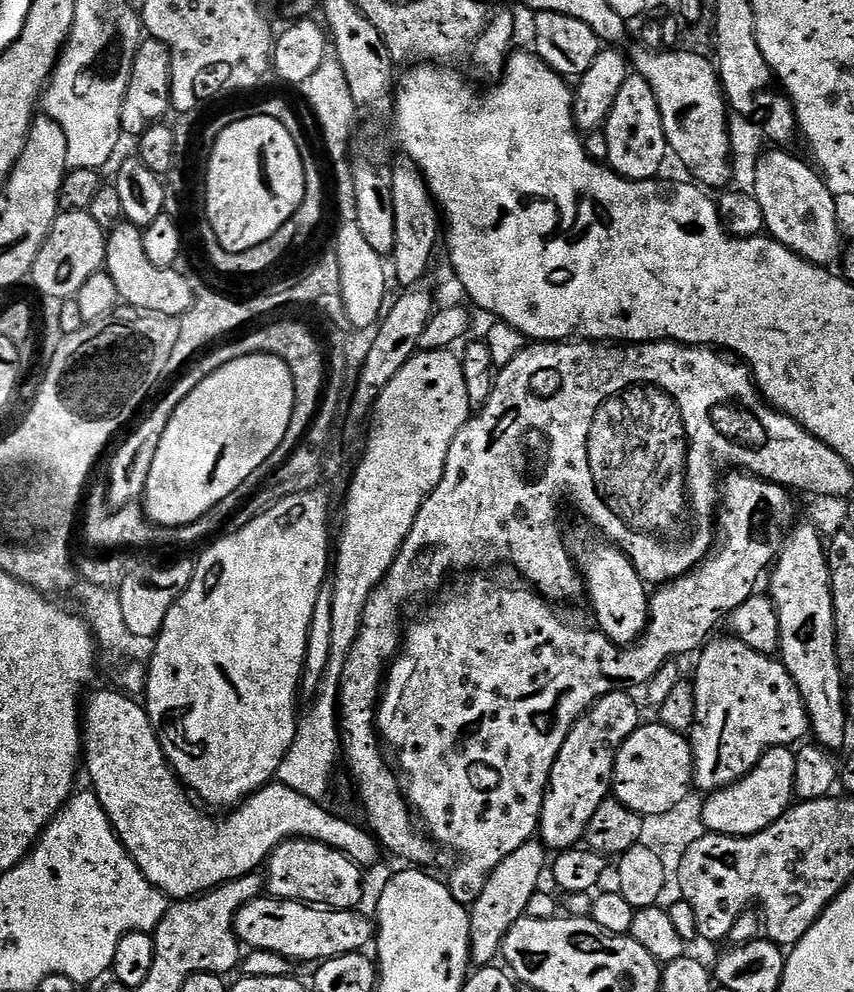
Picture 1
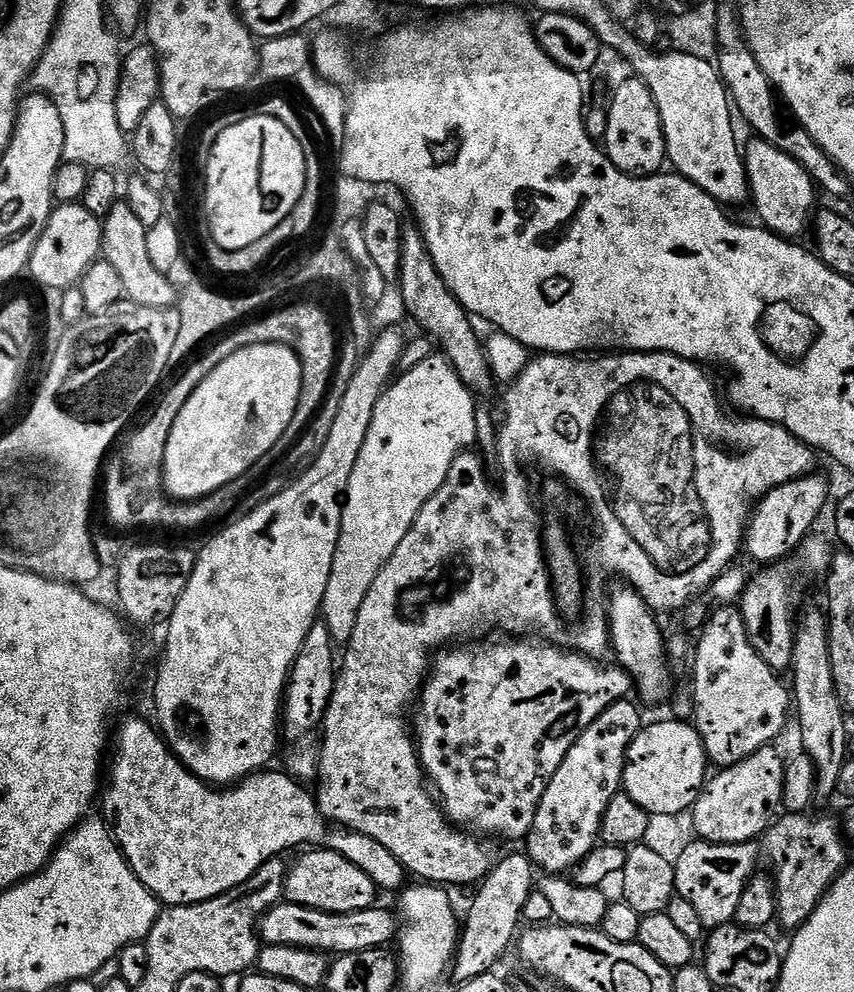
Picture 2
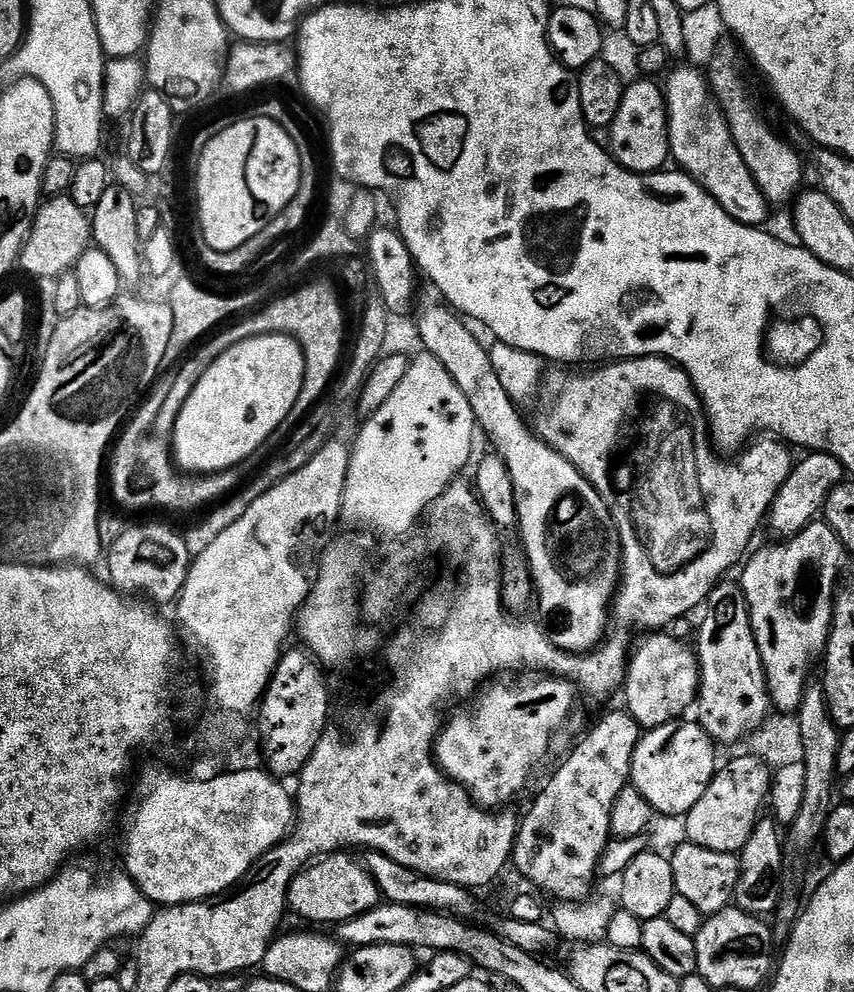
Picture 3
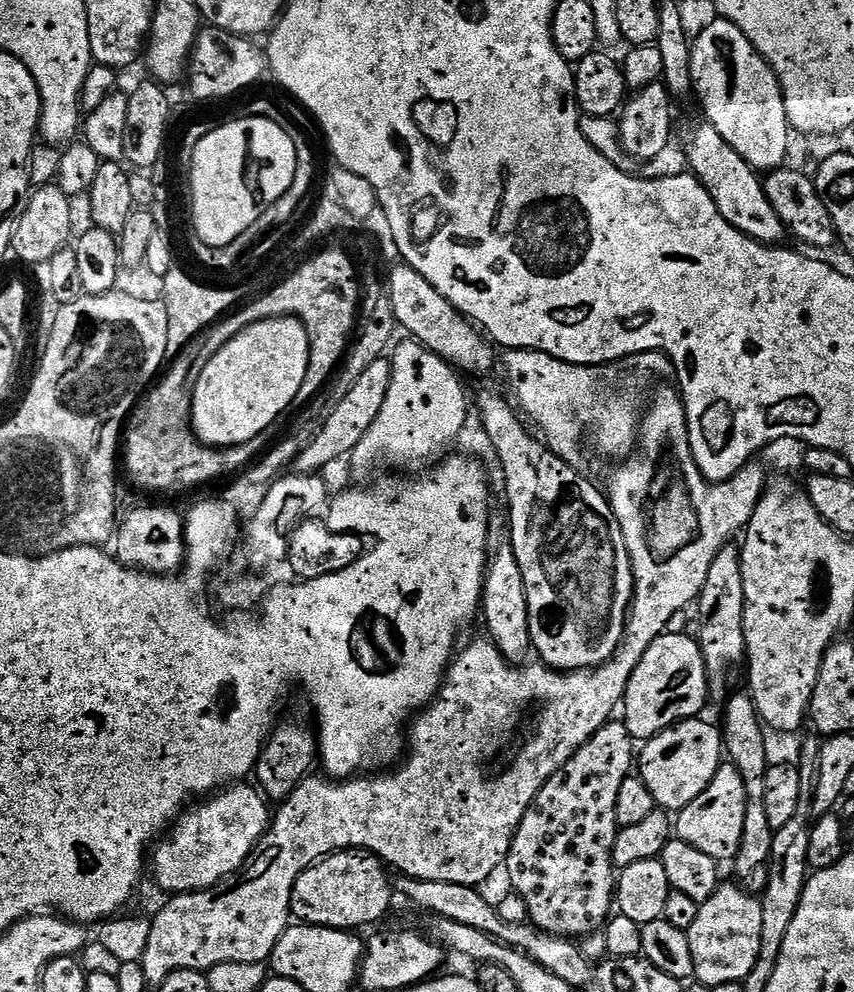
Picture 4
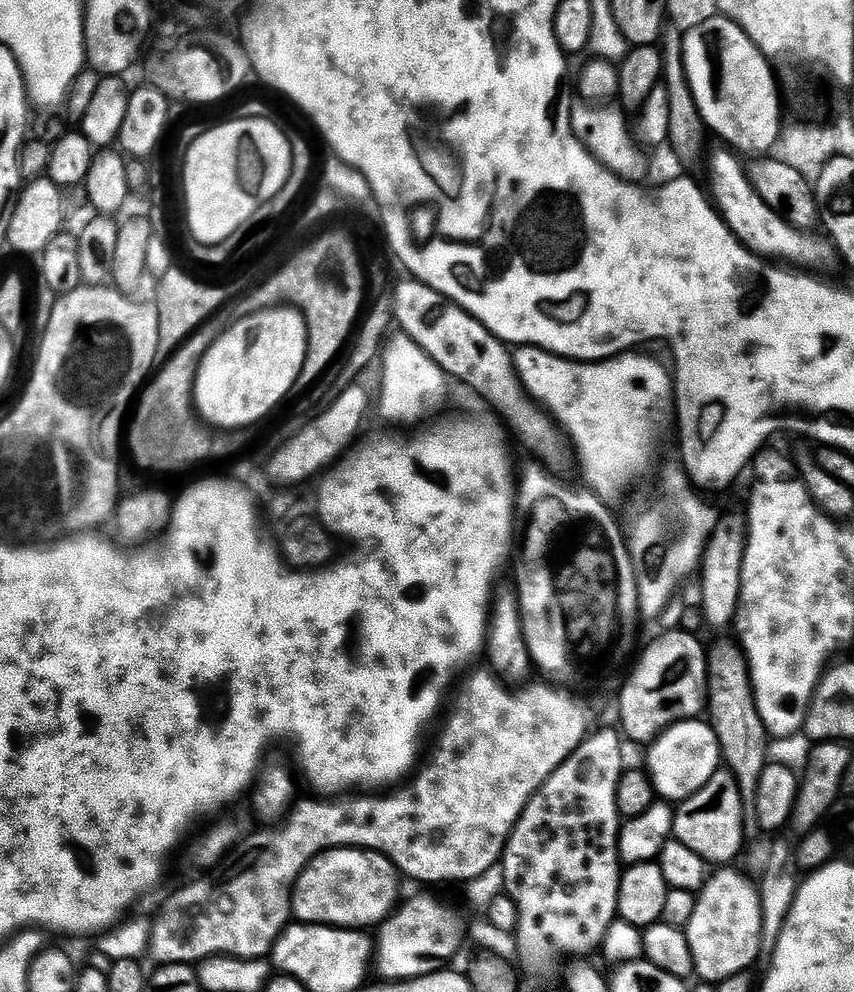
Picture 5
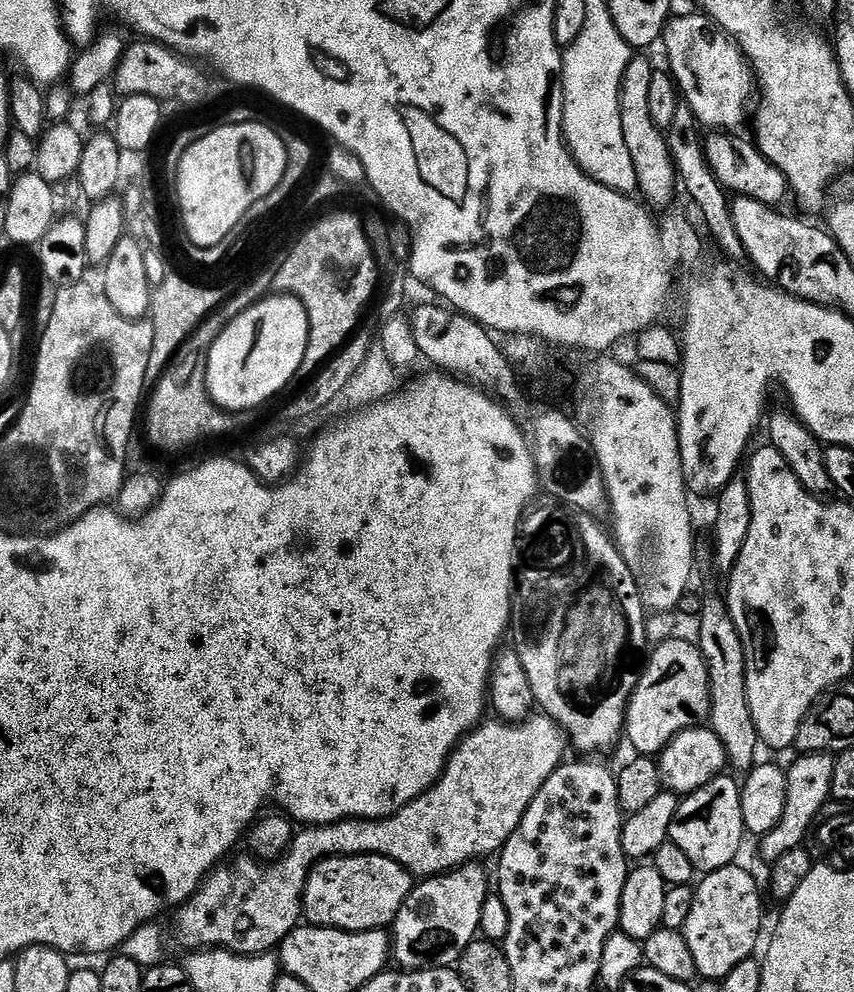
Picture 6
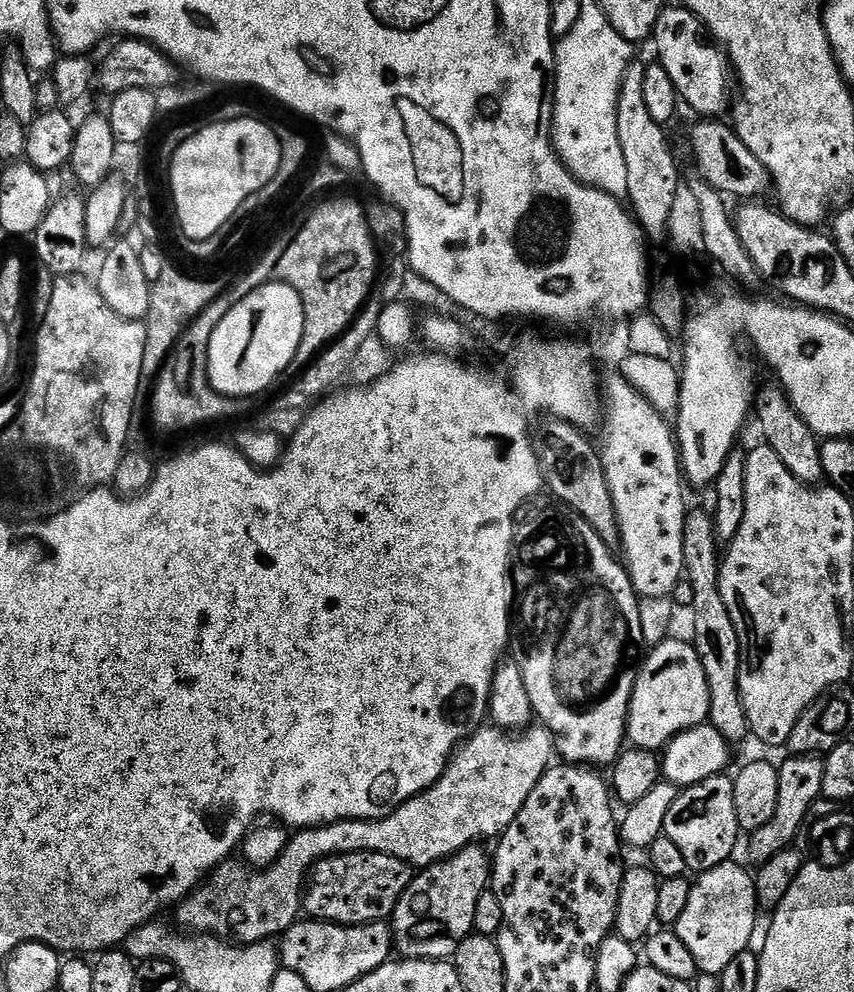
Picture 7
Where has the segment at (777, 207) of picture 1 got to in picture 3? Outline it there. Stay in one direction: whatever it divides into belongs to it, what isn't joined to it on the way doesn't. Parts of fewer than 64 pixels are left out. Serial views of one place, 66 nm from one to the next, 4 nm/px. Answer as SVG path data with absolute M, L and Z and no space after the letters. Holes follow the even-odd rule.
M727 42L721 43L716 49L713 60L706 67L708 83L712 86L712 95L715 96L725 120L732 128L732 137L736 139L738 150L754 182L762 190L769 205L776 206L776 204L784 203L787 205L802 188L800 179L804 176L804 168L800 165L799 154L796 153L799 151L783 135L775 136L771 126L766 121L760 120L760 112L756 109L747 86L744 85L744 76L740 73L739 62L736 61L737 49L733 48Z

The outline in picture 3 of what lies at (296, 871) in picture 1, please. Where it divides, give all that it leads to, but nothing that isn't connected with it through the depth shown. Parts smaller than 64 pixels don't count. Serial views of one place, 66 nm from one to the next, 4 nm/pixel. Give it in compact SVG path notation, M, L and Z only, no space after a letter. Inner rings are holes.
M328 854L323 858L303 868L292 879L292 885L288 891L288 907L294 913L297 912L304 920L309 920L309 925L329 924L335 926L346 922L350 918L358 918L358 914L366 914L368 910L374 910L382 902L382 897L374 878L368 873L359 859L351 860L348 854Z

